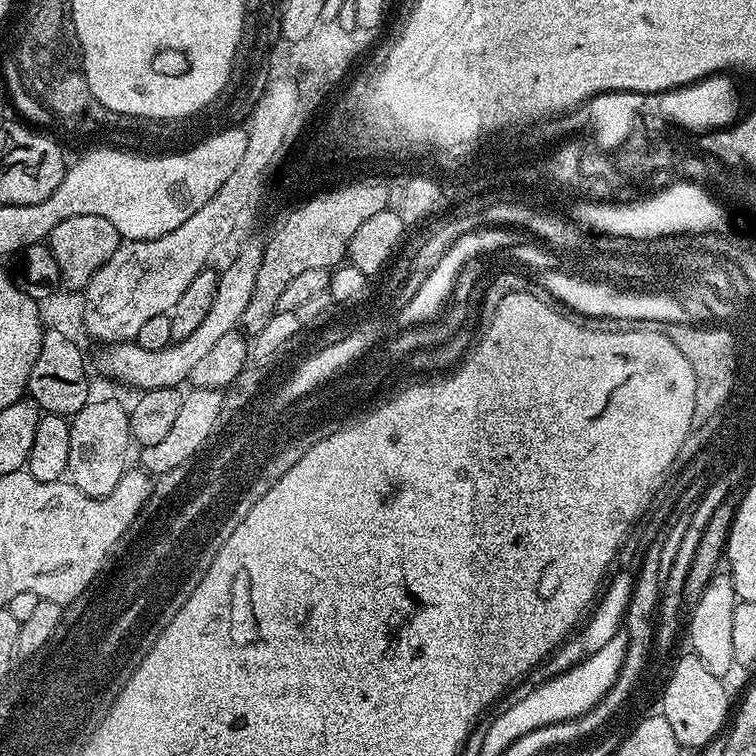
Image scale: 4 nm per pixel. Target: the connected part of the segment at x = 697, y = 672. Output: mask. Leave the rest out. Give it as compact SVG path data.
M684 660L684 664L676 667L672 688L668 688L666 722L670 722L681 749L704 748L720 731L725 731L730 720L730 708L728 712L728 692L724 683L721 677L710 674L709 669L700 668L696 660Z

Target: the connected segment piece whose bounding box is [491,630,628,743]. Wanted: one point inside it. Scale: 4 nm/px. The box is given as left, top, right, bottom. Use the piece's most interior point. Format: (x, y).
(573, 693)

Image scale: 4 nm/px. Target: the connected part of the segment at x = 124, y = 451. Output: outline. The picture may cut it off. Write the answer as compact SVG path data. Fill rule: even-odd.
M89 399L78 414L70 420L70 458L68 459L67 479L82 494L97 500L114 490L118 482L129 471L128 444L133 443L129 409L116 400Z

